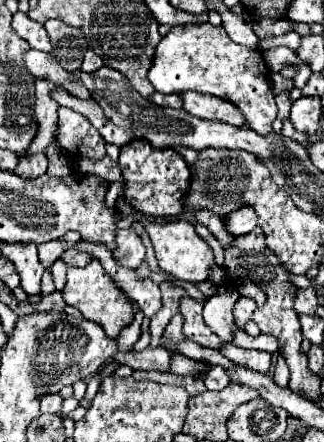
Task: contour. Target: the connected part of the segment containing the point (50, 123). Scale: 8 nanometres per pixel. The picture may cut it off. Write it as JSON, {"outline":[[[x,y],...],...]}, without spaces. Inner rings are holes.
{"outline":[[[36,79],[36,117],[38,117],[38,135],[32,141],[28,155],[30,153],[38,153],[38,151],[46,151],[52,133],[56,129],[56,121],[58,121],[58,103],[52,99],[52,91],[54,91],[54,83],[50,79]]]}

